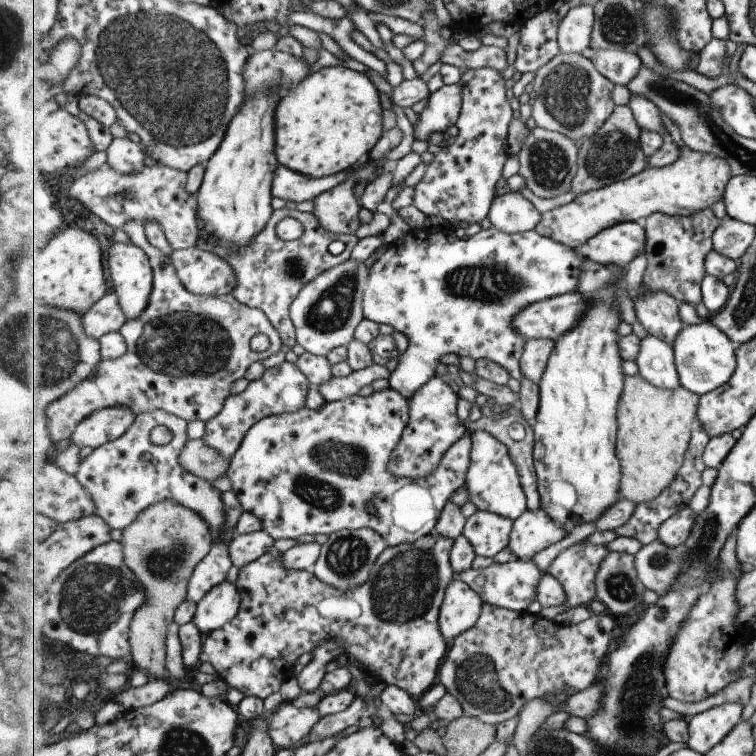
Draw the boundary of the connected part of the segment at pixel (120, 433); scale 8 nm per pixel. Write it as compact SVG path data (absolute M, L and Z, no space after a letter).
M125 406L105 408L85 418L77 426L69 442L77 444L79 448L90 446L95 450L123 437L134 425L135 420L136 415L131 408Z

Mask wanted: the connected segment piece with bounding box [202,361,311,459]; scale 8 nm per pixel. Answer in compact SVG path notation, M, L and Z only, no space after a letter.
M283 362L266 370L263 378L250 382L240 394L227 398L223 410L205 423L206 431L202 439L221 452L225 458L232 459L242 446L246 433L261 420L281 414L293 414L306 407L309 388L309 378L299 370L297 364Z

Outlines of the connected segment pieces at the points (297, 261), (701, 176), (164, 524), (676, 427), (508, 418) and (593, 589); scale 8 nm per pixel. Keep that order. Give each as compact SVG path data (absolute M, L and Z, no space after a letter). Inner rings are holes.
M287 208L275 210L267 227L257 238L255 242L251 242L251 246L247 248L225 248L215 244L205 234L201 235L198 242L201 250L207 250L225 258L237 274L237 286L233 290L233 296L241 302L253 309L263 310L267 314L267 318L271 320L275 328L281 335L285 349L292 349L295 344L298 344L296 337L296 328L291 320L290 309L294 305L299 294L305 289L307 284L314 281L321 274L347 262L351 259L351 252L358 246L360 239L355 235L333 234L327 230L325 226L317 219L317 216L312 213L299 212L299 210L288 210ZM291 216L297 218L305 232L299 240L285 242L277 236L277 224L283 218ZM333 241L341 241L346 246L346 249L339 255L333 256L329 252L329 244Z
M663 112L661 122L665 126L668 138L677 144L681 158L669 166L651 167L628 180L615 182L600 190L585 192L572 202L543 213L541 222L537 224L537 234L553 238L571 250L577 250L581 244L589 242L591 238L607 228L629 221L644 222L656 213L691 216L695 212L713 208L719 200L723 200L727 184L731 178L734 178L727 160L715 154L703 154L691 150L687 144L684 144L675 122L671 122Z
M163 500L149 506L131 526L122 531L125 564L145 586L147 602L135 612L130 627L132 662L148 677L166 678L167 634L176 611L188 598L188 587L198 565L211 553L213 534L207 518L179 502Z
M640 373L634 376L626 376L626 385L622 395L622 401L618 408L618 458L622 462L622 478L619 492L621 498L631 500L636 506L643 502L655 500L659 494L663 494L678 478L686 461L687 450L690 449L693 424L697 418L697 406L700 404L700 396L687 390L682 385L679 390L661 390L655 388L651 382L647 382Z
M515 411L490 418L483 416L476 422L465 419L463 420L463 426L471 433L487 430L491 435L495 435L504 441L508 446L509 454L513 462L515 462L515 466L517 466L517 470L519 470L521 486L523 486L523 491L528 499L528 510L539 510L539 508L542 508L541 496L538 490L538 475L534 462L534 445L536 444L533 430L534 426L531 425L525 417L518 415Z
M583 540L560 552L552 561L547 573L563 584L567 592L567 608L587 607L597 600L597 572L609 554L611 551L607 545Z

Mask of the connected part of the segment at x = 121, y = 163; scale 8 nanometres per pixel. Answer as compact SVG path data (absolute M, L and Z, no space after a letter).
M130 137L114 138L108 152L108 165L119 174L137 174L145 170L146 151L141 142L133 142Z

